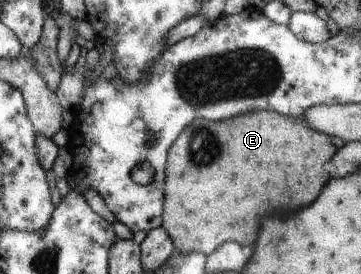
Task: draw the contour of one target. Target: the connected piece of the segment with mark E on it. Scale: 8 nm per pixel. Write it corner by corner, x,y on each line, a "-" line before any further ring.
260,110
260,112
250,112
244,116
236,116
224,122
208,122
208,120
196,120
192,128
184,130
184,136
172,143
171,150
167,154
166,178
164,181
164,192
166,193
166,202
163,206
163,224
162,227
170,235
172,244
177,252
202,252
204,256
209,256
217,248
223,246
224,242
238,242
244,246
250,246
256,242
256,234
260,230
260,220
270,214
282,214
282,212
294,212
298,208
292,208
288,204
298,204
300,208
312,204
324,184
330,180
328,172
324,169
324,164
334,156
339,149
334,146
330,136
327,133
320,132
319,129
312,128
308,120
302,120
301,117
290,117
272,112
272,110

